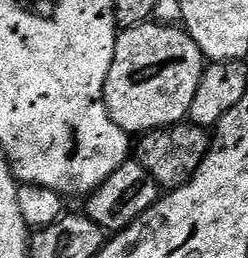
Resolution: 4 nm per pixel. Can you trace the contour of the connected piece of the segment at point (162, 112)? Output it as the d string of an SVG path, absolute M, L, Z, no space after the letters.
M150 20L142 26L121 30L105 85L105 103L111 120L130 136L184 123L206 65L199 44L180 25Z

